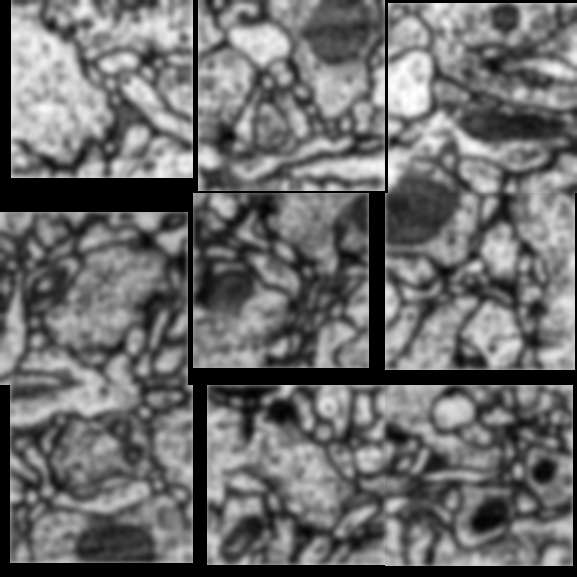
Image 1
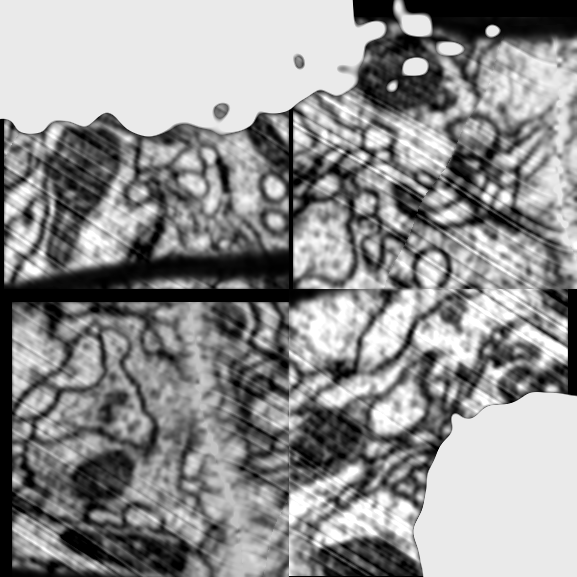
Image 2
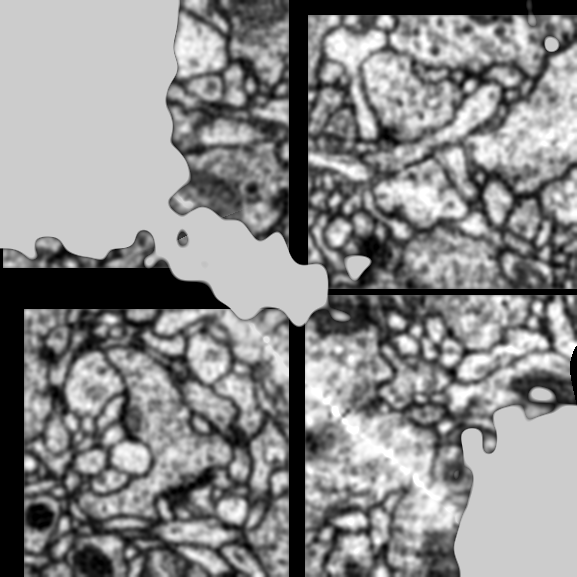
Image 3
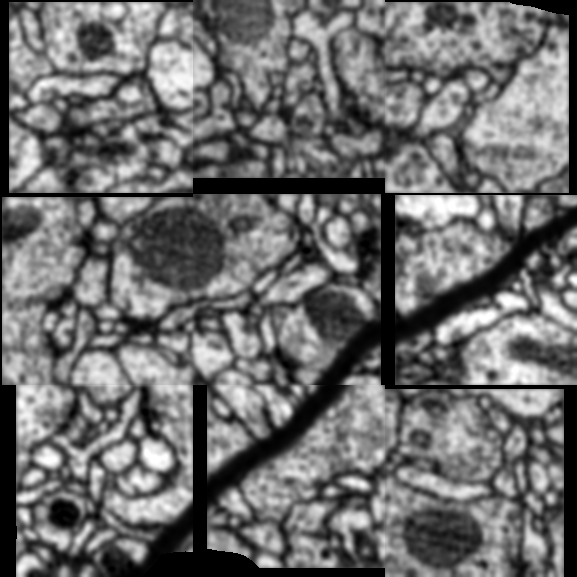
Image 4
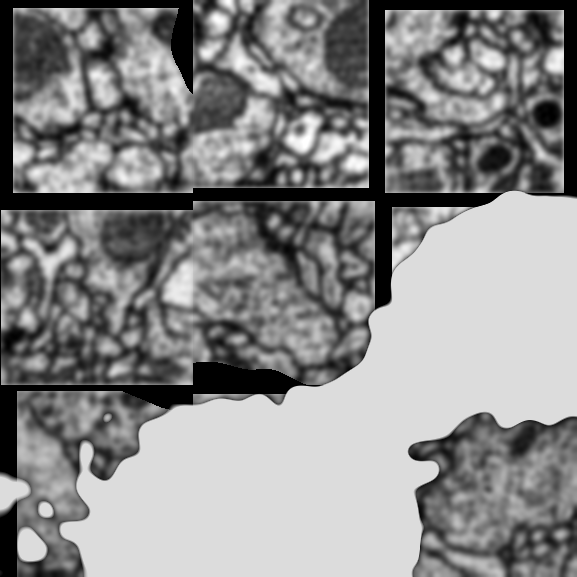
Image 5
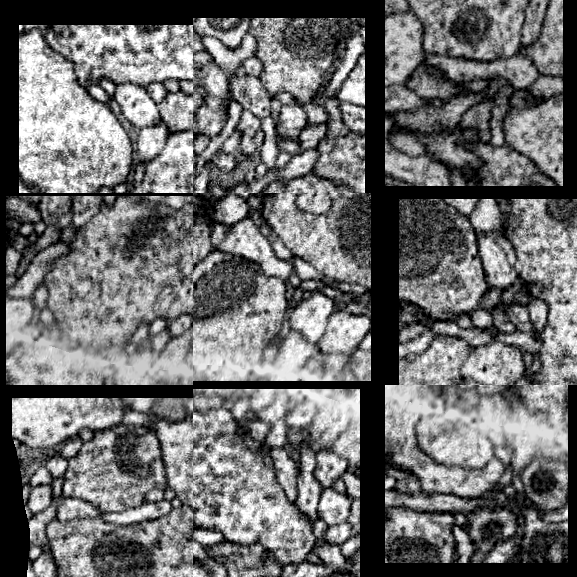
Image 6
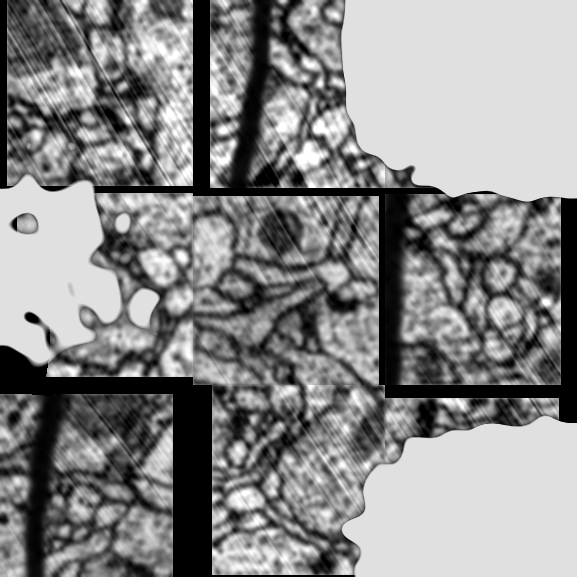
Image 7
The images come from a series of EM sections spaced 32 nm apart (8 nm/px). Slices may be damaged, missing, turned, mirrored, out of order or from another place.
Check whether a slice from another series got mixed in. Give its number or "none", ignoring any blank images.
2

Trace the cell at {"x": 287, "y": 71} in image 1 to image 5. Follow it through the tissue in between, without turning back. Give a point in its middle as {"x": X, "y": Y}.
{"x": 74, "y": 271}

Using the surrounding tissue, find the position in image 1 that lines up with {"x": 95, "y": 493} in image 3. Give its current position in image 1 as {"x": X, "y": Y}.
{"x": 489, "y": 446}

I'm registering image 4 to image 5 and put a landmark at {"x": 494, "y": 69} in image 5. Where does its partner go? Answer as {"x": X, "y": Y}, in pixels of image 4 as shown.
{"x": 115, "y": 468}

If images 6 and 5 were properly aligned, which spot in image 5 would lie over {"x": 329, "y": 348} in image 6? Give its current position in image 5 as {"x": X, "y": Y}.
{"x": 357, "y": 149}

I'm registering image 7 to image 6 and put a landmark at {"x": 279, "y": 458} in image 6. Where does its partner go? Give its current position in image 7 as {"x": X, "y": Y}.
{"x": 442, "y": 260}

